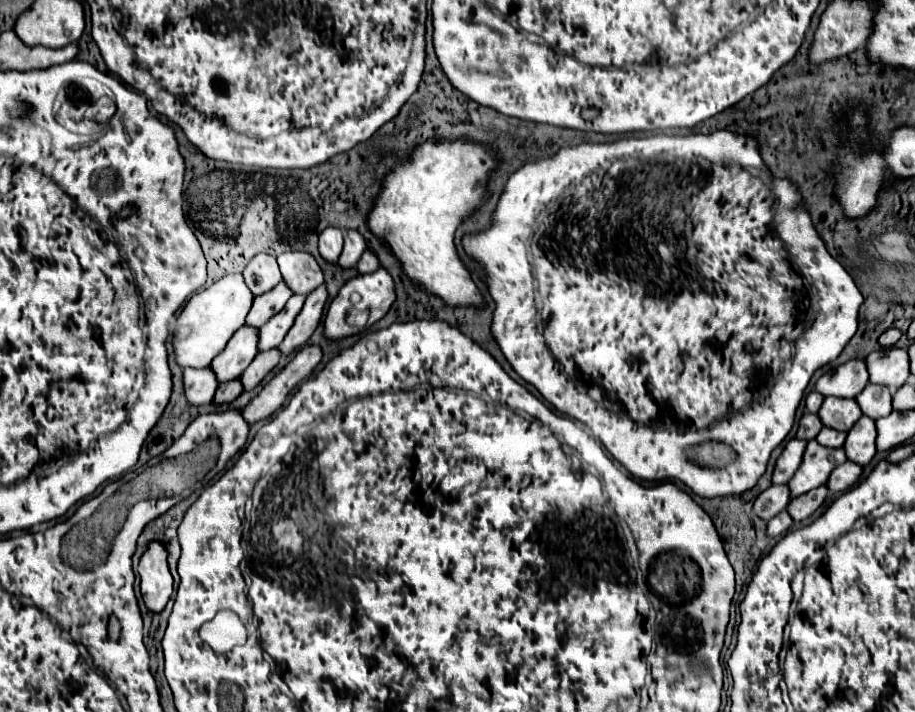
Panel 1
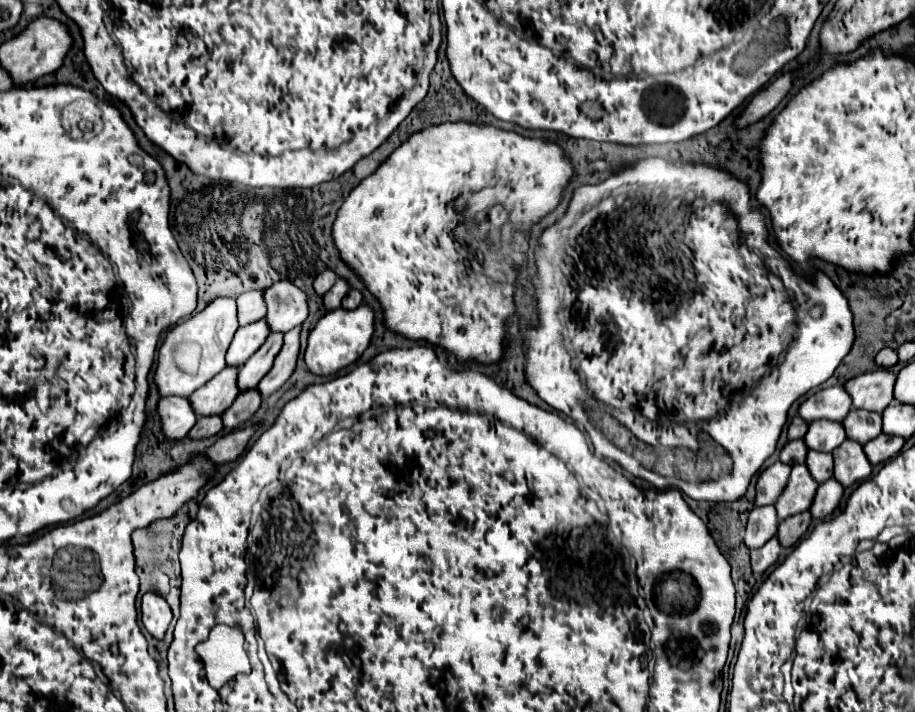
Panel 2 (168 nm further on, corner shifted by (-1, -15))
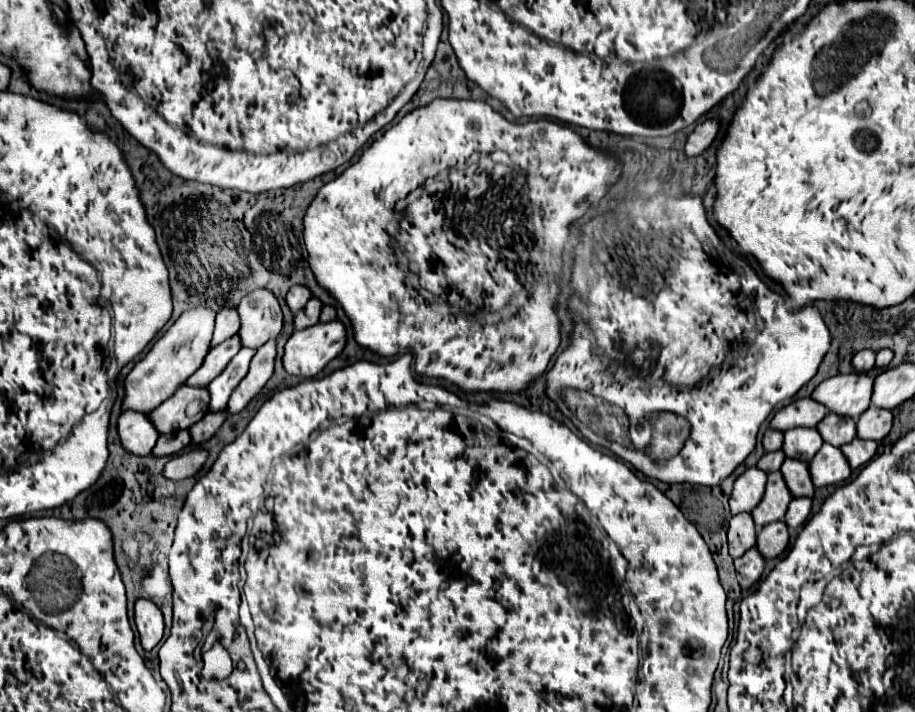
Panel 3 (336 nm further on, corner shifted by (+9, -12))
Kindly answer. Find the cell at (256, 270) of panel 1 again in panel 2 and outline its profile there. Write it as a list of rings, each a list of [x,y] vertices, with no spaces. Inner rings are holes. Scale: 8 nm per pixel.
[[[250,290],[244,292],[238,302],[238,322],[240,326],[246,326],[250,322],[256,322],[264,318],[264,290]]]

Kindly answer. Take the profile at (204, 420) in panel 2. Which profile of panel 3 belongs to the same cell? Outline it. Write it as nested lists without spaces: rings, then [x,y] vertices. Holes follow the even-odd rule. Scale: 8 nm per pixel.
[[[176,431],[176,433],[168,433],[168,435],[160,435],[158,445],[154,445],[152,455],[164,457],[164,455],[174,455],[184,451],[190,445],[190,437],[188,431]]]

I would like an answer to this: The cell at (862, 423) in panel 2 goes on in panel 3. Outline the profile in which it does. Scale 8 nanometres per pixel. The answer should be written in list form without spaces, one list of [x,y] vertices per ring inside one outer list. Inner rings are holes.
[[[826,413],[826,417],[816,425],[824,443],[834,447],[846,445],[856,437],[856,421],[850,417],[840,417],[834,413]]]

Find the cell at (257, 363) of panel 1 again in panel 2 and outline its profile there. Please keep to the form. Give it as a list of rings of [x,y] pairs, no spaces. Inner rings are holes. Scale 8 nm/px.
[[[252,388],[248,392],[238,394],[234,404],[222,414],[224,428],[234,430],[234,428],[242,426],[244,422],[248,422],[256,414],[256,410],[260,408],[260,402],[262,402],[262,396],[260,396],[258,388]]]

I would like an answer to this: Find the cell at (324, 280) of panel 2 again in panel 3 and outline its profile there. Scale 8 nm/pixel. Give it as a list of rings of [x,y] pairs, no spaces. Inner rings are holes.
[[[296,285],[296,287],[292,287],[292,289],[288,291],[288,295],[286,295],[286,305],[290,307],[292,313],[298,313],[298,311],[306,305],[308,299],[310,299],[310,291],[308,291],[306,287],[302,287],[302,285]]]

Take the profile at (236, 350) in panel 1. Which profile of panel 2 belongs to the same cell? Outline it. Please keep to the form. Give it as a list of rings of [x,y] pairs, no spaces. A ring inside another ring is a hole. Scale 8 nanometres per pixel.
[[[224,368],[224,372],[208,380],[208,384],[190,396],[192,408],[198,416],[224,414],[224,410],[230,408],[230,404],[240,394],[240,388],[236,388],[236,372],[238,368]]]

